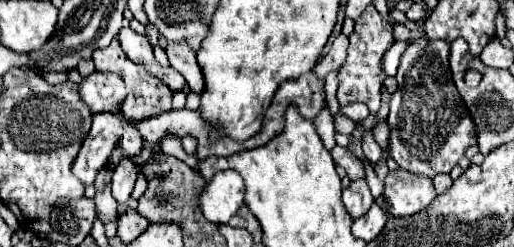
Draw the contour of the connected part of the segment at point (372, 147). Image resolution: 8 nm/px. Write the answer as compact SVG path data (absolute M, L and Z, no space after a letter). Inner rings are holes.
M370 133L364 135L362 147L364 147L364 155L366 155L366 159L368 159L372 165L380 161L380 157L382 157L382 149L380 149L380 145L374 141L374 137L372 137Z

